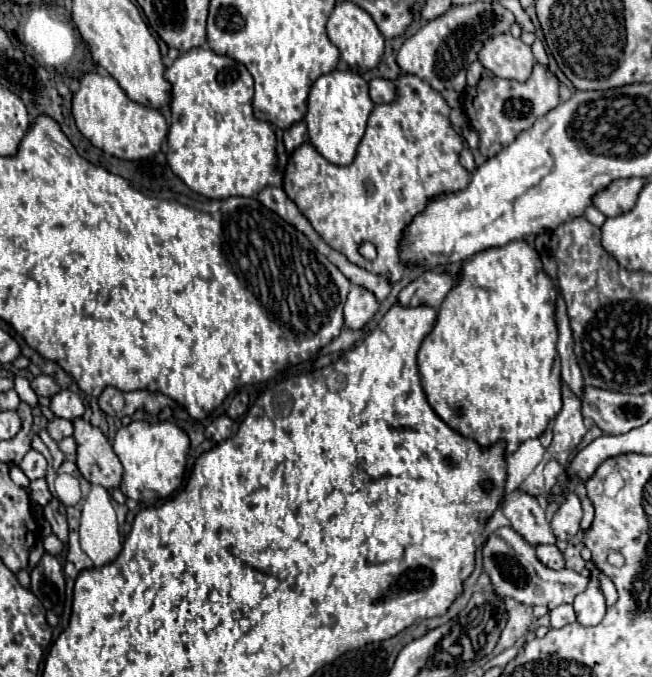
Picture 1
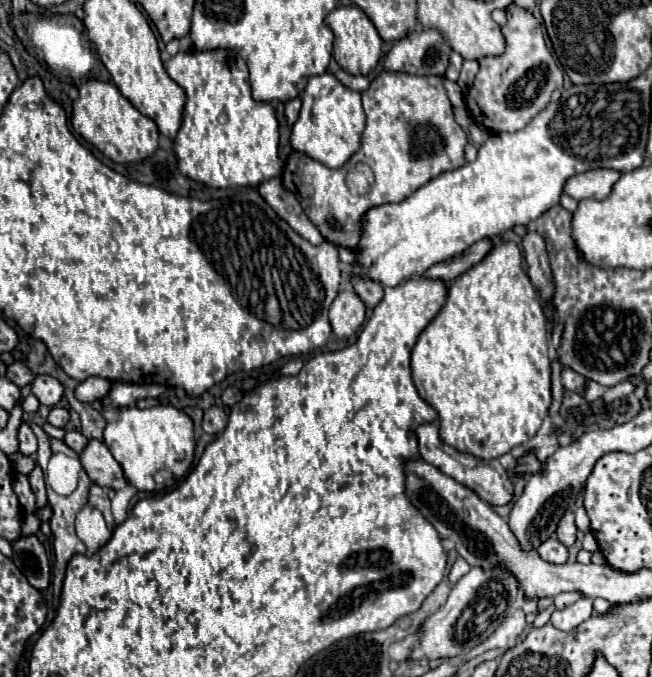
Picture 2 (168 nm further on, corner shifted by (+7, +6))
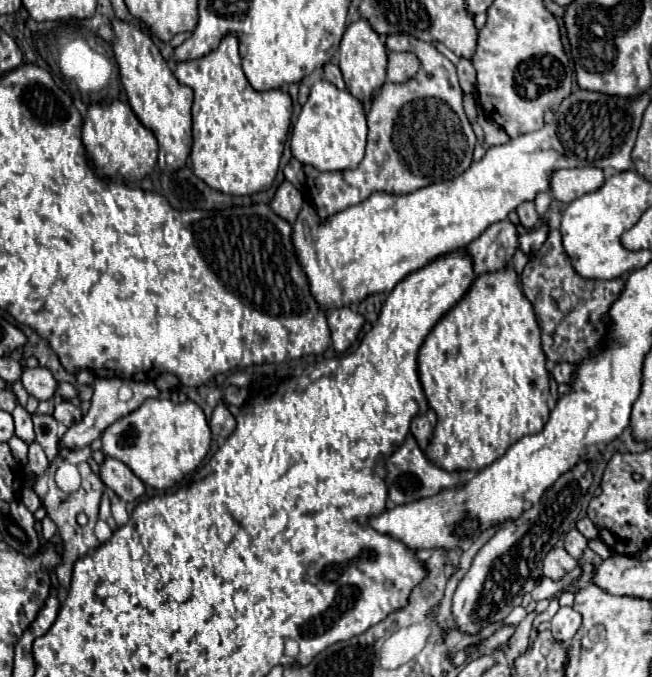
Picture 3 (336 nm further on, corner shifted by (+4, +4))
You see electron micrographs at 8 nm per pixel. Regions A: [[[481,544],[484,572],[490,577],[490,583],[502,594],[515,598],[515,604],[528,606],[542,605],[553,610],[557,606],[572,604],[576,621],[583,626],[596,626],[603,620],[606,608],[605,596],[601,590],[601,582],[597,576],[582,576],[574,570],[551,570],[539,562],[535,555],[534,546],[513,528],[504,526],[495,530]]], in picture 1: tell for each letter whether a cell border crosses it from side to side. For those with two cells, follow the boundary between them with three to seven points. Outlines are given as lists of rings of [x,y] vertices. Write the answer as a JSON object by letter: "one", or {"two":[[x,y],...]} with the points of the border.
{"A":{"two":[[588,578],[584,589],[573,599],[572,603]]}}

